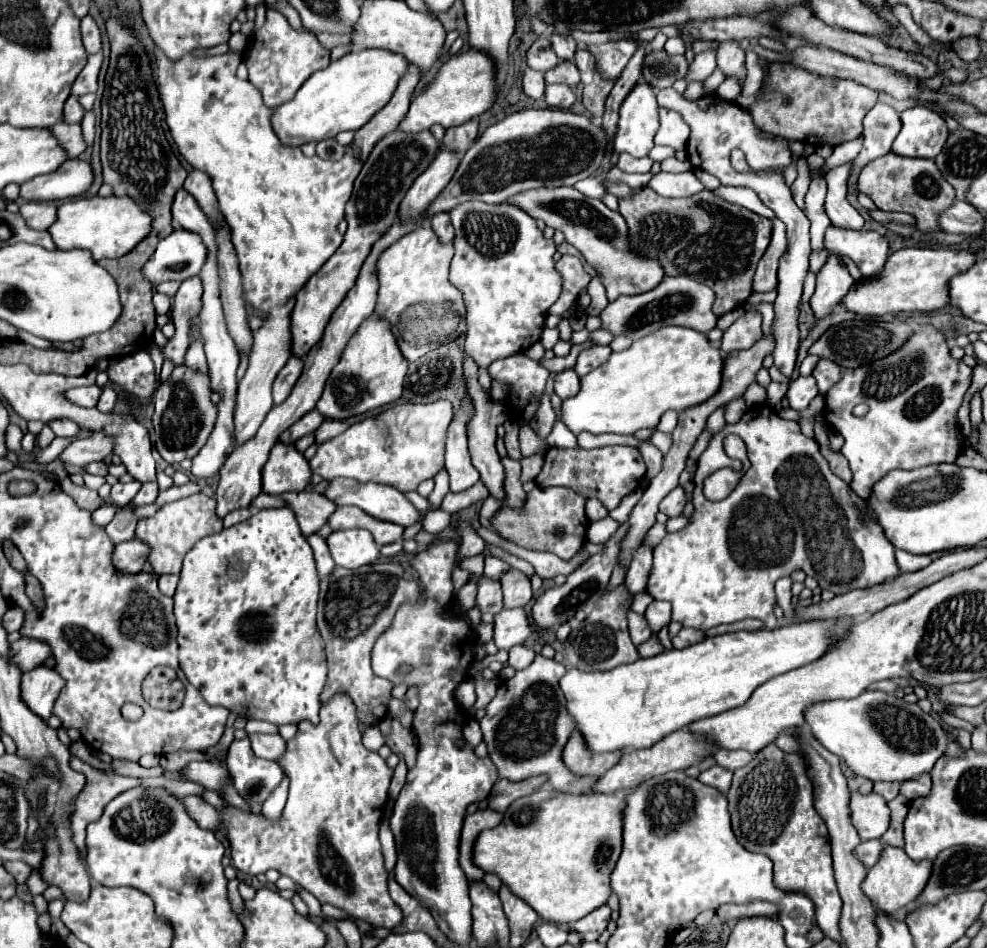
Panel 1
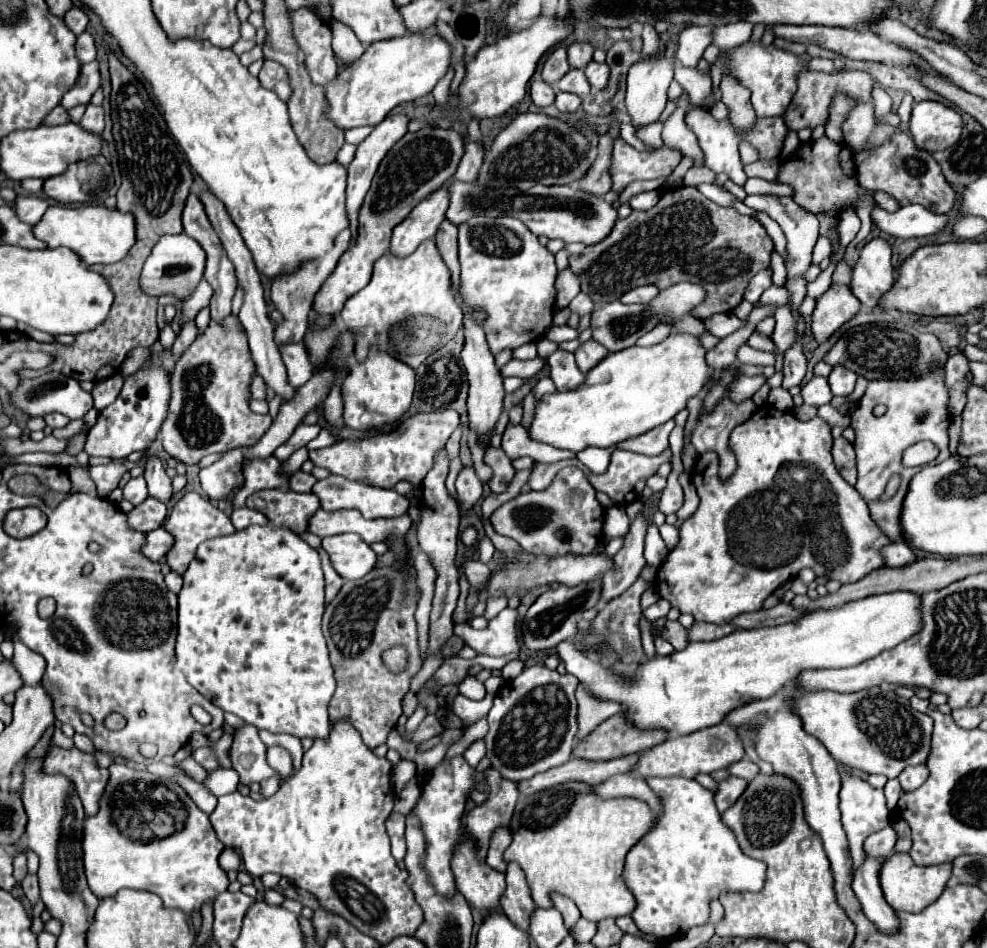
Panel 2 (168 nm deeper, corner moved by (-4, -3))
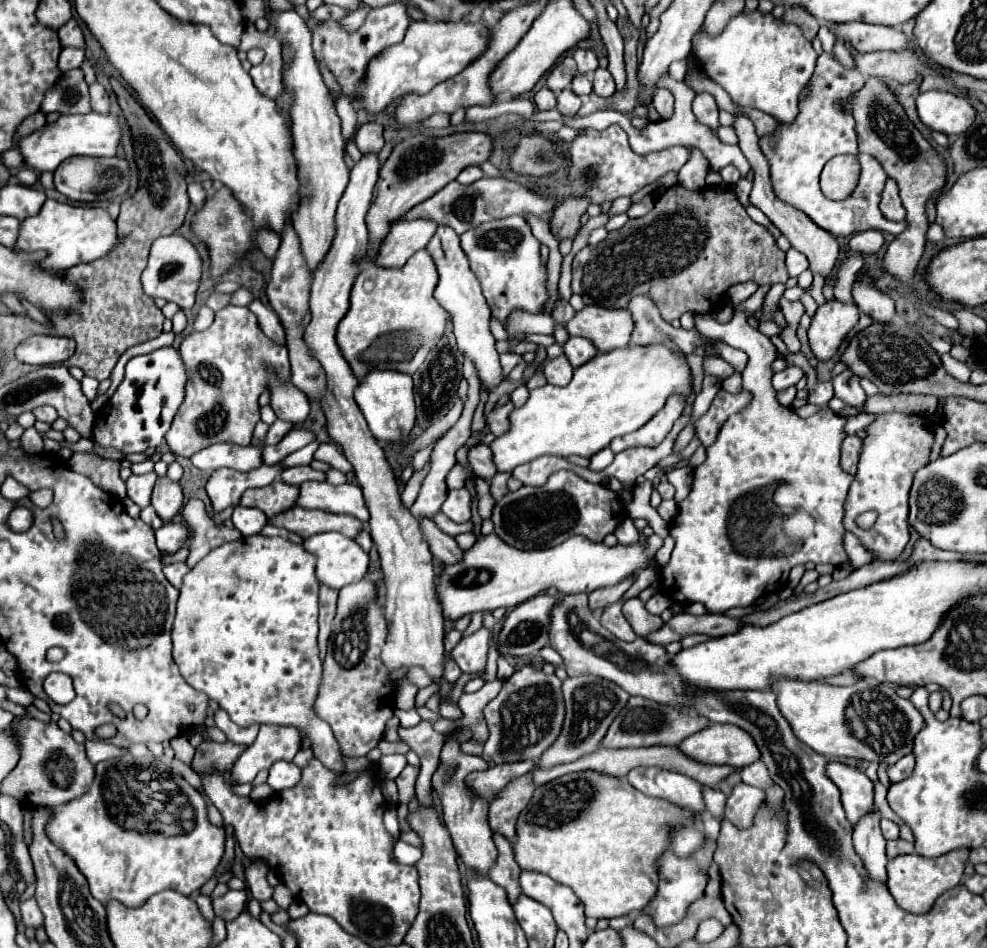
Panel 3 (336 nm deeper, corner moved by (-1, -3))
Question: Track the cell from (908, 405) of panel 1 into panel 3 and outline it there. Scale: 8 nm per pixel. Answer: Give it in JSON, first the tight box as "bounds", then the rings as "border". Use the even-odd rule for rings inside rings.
{"bounds":[843,412,933,562],"border":[[[897,412],[879,414],[879,418],[867,428],[859,470],[847,494],[843,526],[847,532],[853,532],[879,562],[895,560],[903,552],[905,544],[909,542],[907,498],[909,498],[913,474],[927,464],[931,444],[933,444],[933,432],[929,430],[927,420],[923,416],[903,416]],[[865,510],[875,510],[879,514],[871,530],[861,530],[855,524],[855,518]]]}

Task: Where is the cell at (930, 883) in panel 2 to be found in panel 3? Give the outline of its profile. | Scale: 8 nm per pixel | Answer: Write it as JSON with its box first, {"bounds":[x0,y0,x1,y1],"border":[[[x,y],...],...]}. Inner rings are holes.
{"bounds":[887,850,969,914],"border":[[[951,850],[943,856],[937,858],[925,858],[919,854],[907,854],[907,856],[897,856],[893,860],[889,860],[887,864],[887,888],[893,894],[895,902],[911,912],[911,914],[925,914],[931,910],[933,902],[947,890],[951,890],[953,886],[957,886],[963,878],[963,870],[965,870],[965,862],[969,858],[969,850]]]}

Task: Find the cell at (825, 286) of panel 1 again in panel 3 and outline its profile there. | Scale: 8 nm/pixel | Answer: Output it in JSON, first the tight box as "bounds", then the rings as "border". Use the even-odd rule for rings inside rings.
{"bounds":[809,300,859,360],"border":[[[831,300],[817,308],[811,328],[809,328],[809,344],[817,360],[829,360],[839,350],[847,332],[859,320],[859,310],[855,304],[843,304],[839,300]]]}

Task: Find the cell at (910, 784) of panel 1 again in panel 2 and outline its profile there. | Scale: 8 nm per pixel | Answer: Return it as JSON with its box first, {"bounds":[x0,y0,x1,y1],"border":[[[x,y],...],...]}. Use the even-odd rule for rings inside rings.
{"bounds":[898,766,928,792],"border":[[[908,766],[900,776],[898,776],[902,790],[912,792],[918,790],[926,780],[928,780],[928,768],[926,766]]]}

